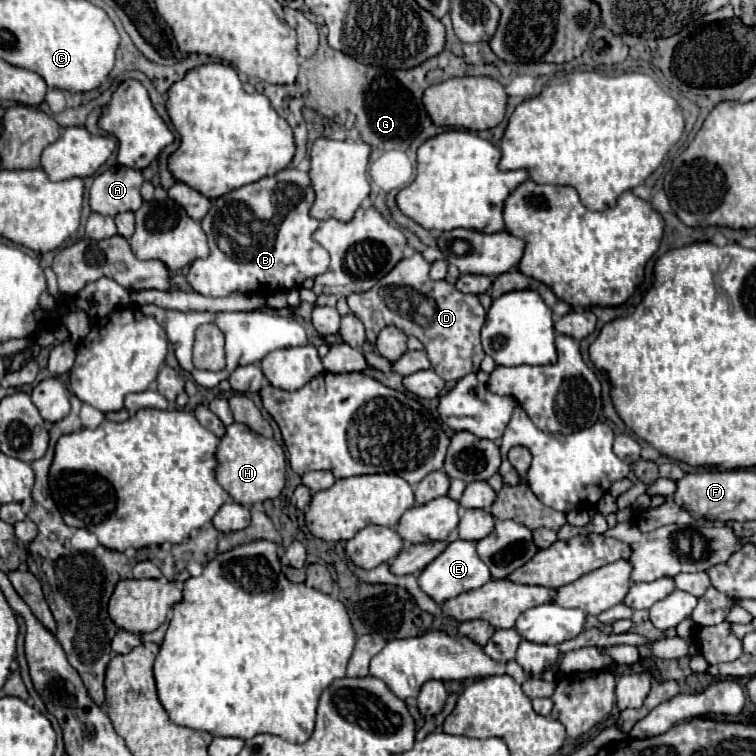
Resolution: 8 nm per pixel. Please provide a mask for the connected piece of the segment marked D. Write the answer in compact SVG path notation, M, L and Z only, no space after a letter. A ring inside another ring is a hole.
M421 253L405 257L369 291L349 295L347 305L365 325L369 343L377 341L383 327L395 325L405 335L415 335L425 345L431 367L443 381L457 381L467 373L477 373L479 363L485 357L479 341L485 309L477 295L465 295L447 281L431 281L429 267L431 265L421 257Z

